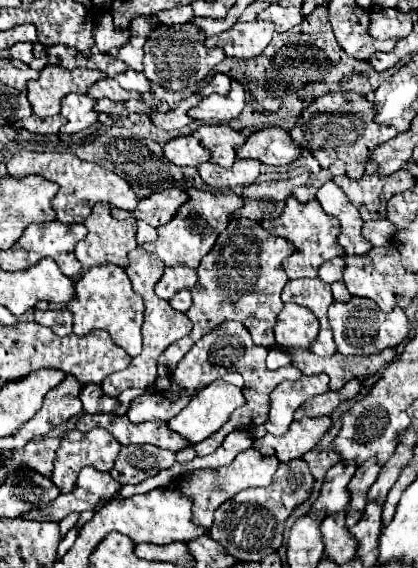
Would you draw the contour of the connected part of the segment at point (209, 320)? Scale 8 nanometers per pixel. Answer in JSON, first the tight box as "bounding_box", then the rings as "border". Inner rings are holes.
{"bounding_box":[158,218,294,378],"border":[[[232,218],[228,228],[218,236],[214,248],[202,258],[198,268],[198,282],[192,288],[192,306],[186,316],[192,322],[192,332],[182,340],[170,344],[158,358],[158,376],[170,378],[176,364],[184,358],[184,354],[192,348],[194,342],[202,338],[202,334],[212,332],[222,320],[238,320],[242,322],[254,344],[270,346],[274,344],[274,320],[282,310],[280,292],[288,282],[286,272],[282,270],[282,260],[294,252],[294,246],[278,236],[266,232],[260,222],[248,218]],[[250,266],[250,268],[244,268]]]}

